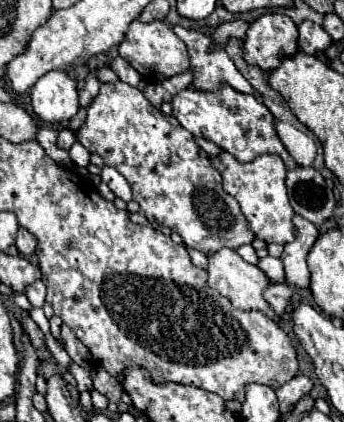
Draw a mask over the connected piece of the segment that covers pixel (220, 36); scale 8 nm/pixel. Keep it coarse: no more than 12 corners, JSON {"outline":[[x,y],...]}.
{"outline":[[231,20],[221,24],[213,40],[225,46],[229,38],[245,38],[249,22]]}

